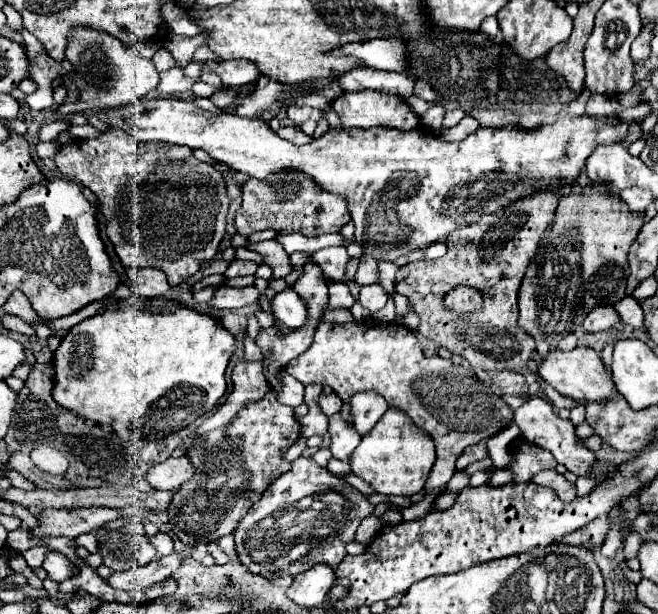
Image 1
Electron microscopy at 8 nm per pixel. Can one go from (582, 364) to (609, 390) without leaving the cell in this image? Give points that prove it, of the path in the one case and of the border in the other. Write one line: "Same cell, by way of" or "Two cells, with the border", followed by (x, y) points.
Same cell, by way of (596, 376)

